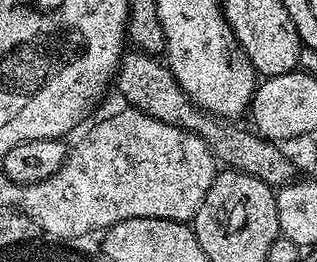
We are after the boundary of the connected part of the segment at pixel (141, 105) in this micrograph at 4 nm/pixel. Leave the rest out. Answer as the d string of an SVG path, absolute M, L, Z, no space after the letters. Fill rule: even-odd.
M139 51L125 52L120 58L120 68L114 78L114 89L125 97L127 104L134 109L140 109L164 123L177 125L179 129L189 129L207 143L212 156L221 166L236 169L239 173L254 175L268 185L279 187L287 185L297 176L292 161L283 153L279 144L265 140L251 128L239 129L239 124L231 120L209 113L207 109L200 109L182 91L182 87L174 79L167 64L157 59L151 53Z

